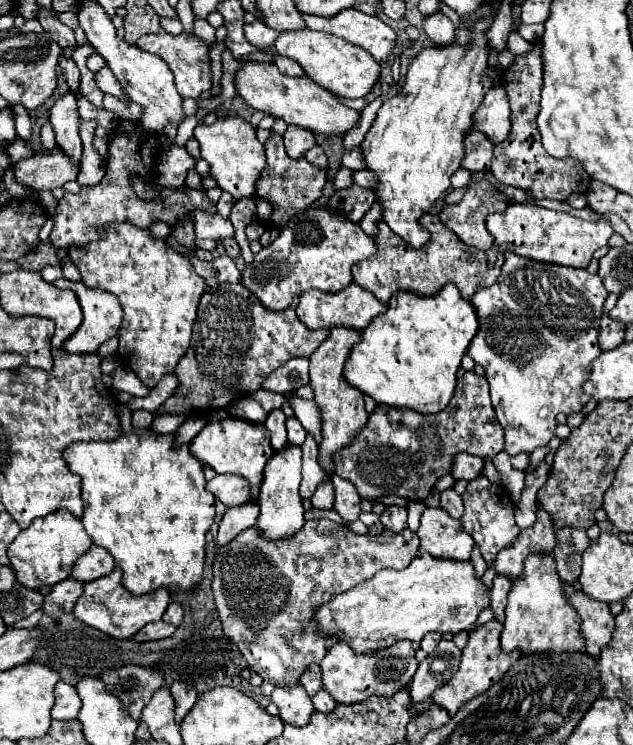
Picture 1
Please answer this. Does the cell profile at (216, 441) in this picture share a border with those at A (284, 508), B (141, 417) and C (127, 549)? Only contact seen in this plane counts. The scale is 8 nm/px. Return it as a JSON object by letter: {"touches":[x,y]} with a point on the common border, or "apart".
{"A":{"touches":[263,476]},"B":"apart","C":{"touches":[194,455]}}

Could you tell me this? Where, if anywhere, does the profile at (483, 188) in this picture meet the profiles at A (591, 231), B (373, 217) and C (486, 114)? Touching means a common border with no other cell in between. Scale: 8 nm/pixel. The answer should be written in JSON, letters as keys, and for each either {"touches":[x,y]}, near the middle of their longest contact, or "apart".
{"A":{"touches":[489,232]},"B":"apart","C":"apart"}

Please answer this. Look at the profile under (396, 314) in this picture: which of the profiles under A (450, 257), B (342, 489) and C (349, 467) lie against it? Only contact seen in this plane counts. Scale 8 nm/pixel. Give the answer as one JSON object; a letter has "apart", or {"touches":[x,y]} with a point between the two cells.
{"A":{"touches":[431,295]},"B":"apart","C":{"touches":[423,413]}}

